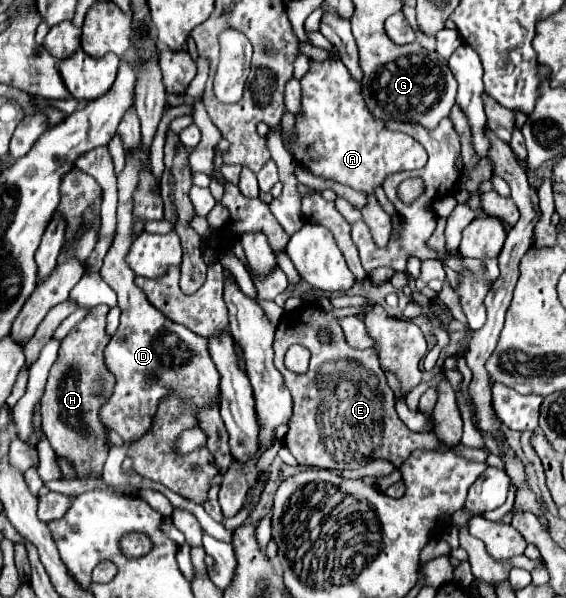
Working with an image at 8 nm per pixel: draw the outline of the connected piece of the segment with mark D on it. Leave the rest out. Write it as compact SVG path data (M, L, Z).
M126 154L126 168L118 176L118 234L100 268L100 276L118 294L118 306L122 308L120 326L104 350L106 366L116 376L116 386L112 398L100 408L100 418L110 430L118 432L124 442L136 442L150 432L160 402L166 396L176 394L196 418L196 424L182 430L178 438L180 454L186 456L208 442L208 434L202 430L198 418L204 406L220 404L220 372L212 362L208 340L186 330L182 324L164 318L158 308L150 306L144 292L134 284L136 274L126 266L124 258L132 244L132 190L136 188L142 158L146 158L146 154Z

